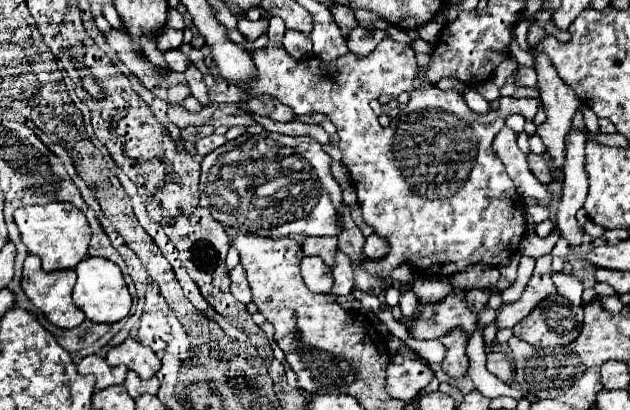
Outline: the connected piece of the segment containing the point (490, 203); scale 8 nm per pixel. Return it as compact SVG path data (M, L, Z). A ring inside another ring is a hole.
M384 38L366 58L358 58L348 52L334 62L322 62L320 58L294 60L280 42L268 42L266 46L252 50L250 56L254 60L256 74L246 82L246 86L242 86L246 92L252 96L274 96L282 104L290 106L296 114L322 112L336 124L340 136L338 148L342 150L344 164L350 170L362 216L376 230L376 234L390 244L390 254L378 262L366 260L364 272L386 276L386 284L390 286L392 280L388 274L400 264L416 266L420 262L442 262L438 268L428 268L426 274L452 276L476 262L500 264L506 256L518 250L518 244L526 232L524 202L504 166L498 162L492 150L492 140L510 114L522 114L526 120L534 120L540 104L538 100L500 98L500 106L496 110L476 114L456 90L440 90L432 84L424 84L416 90L414 78L418 66L414 50L408 44L400 44L392 38ZM402 92L410 92L406 116L394 118L388 128L380 126L370 102L382 94Z

